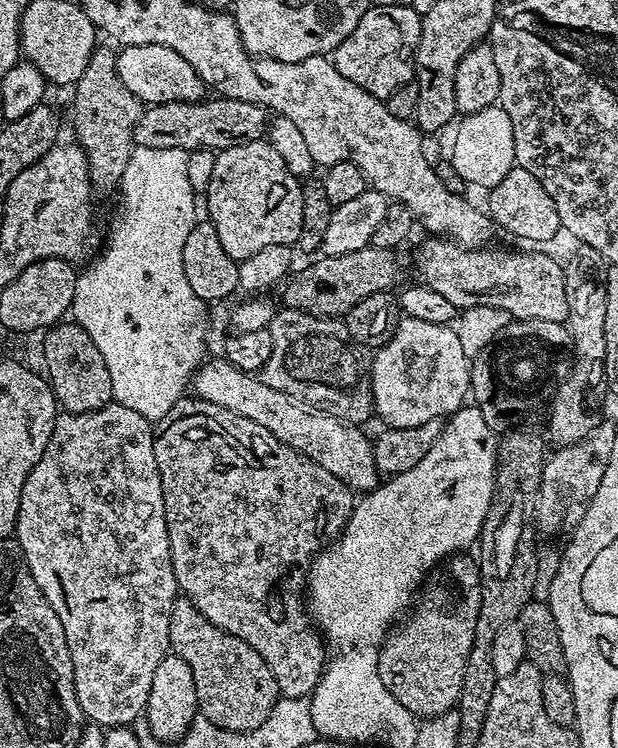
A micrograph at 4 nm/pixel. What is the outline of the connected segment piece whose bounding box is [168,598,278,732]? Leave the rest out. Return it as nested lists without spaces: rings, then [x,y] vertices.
[[[177,598],[174,610],[170,614],[170,652],[190,666],[197,688],[197,706],[199,715],[205,720],[214,722],[227,732],[253,732],[270,718],[278,699],[274,674],[270,674],[270,666],[262,662],[262,654],[254,650],[254,646],[246,646],[242,638],[234,638],[234,634],[226,634],[214,622],[210,622],[187,598]]]

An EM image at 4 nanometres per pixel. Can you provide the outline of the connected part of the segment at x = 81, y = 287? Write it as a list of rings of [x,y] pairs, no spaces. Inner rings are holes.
[[[133,147],[118,189],[118,195],[121,196],[120,217],[117,218],[116,225],[112,228],[112,237],[109,240],[107,237],[106,247],[103,249],[103,252],[105,251],[104,257],[102,257],[102,252],[99,258],[93,259],[87,265],[89,268],[85,272],[81,271],[77,275],[70,309],[71,319],[80,324],[82,330],[86,330],[86,334],[90,334],[94,346],[98,346],[98,354],[102,354],[102,358],[106,358],[106,370],[110,370],[113,401],[122,406],[130,406],[130,410],[138,410],[138,414],[142,414],[142,418],[146,418],[150,422],[158,422],[166,414],[170,414],[172,407],[182,399],[185,395],[184,387],[187,384],[189,387],[190,381],[196,375],[196,369],[205,363],[204,351],[208,348],[207,342],[204,341],[204,308],[206,308],[206,304],[205,301],[198,298],[198,294],[194,294],[194,290],[190,290],[190,282],[186,282],[186,274],[182,270],[182,246],[186,246],[186,238],[190,235],[190,230],[198,223],[198,215],[196,216],[198,193],[190,186],[190,178],[186,174],[187,161],[188,152],[182,149]]]

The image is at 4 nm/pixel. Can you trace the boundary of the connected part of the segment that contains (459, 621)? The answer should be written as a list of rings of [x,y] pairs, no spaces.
[[[457,554],[427,581],[423,592],[424,597],[421,600],[419,597],[407,619],[397,623],[380,645],[378,674],[382,678],[382,686],[386,686],[386,690],[390,690],[390,694],[394,694],[394,698],[398,698],[398,702],[406,706],[406,710],[410,710],[413,716],[431,718],[453,711],[460,700],[463,674],[466,672],[471,648],[474,646],[475,627],[482,607],[480,565],[473,557],[471,560],[468,554]]]

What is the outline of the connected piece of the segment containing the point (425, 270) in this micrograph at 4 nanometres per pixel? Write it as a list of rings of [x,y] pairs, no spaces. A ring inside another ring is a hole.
[[[428,238],[428,241],[421,246],[416,252],[416,272],[419,283],[430,286],[430,290],[438,290],[438,294],[443,294],[449,302],[454,302],[457,310],[465,308],[473,308],[474,306],[494,306],[506,310],[509,317],[513,321],[524,320],[520,322],[556,322],[558,324],[565,323],[568,319],[568,307],[566,306],[566,286],[564,285],[564,269],[561,261],[555,260],[552,256],[547,256],[546,253],[540,252],[544,250],[532,250],[536,252],[507,252],[504,248],[492,248],[493,246],[485,246],[483,248],[465,248],[462,244],[457,244],[456,241],[447,238]]]

